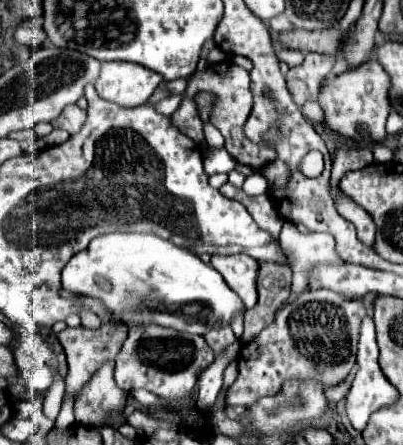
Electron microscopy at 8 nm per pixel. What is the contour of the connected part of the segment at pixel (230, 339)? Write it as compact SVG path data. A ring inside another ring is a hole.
M228 326L228 328L222 328L222 330L208 332L204 338L206 338L208 346L214 350L214 354L224 352L224 350L226 350L230 344L234 344L234 342L236 342L234 332L232 332L232 328L230 328L230 326Z

